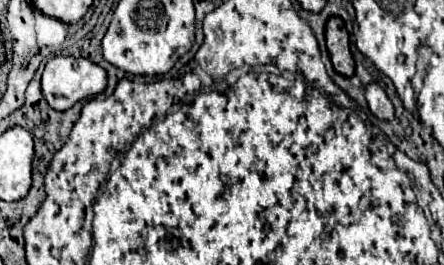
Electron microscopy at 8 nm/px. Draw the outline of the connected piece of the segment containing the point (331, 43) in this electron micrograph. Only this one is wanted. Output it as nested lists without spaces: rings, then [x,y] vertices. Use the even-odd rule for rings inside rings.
[[[330,18],[326,24],[326,46],[330,52],[330,60],[334,64],[334,70],[342,76],[354,74],[354,60],[350,54],[348,44],[348,30],[342,22],[342,18]]]

